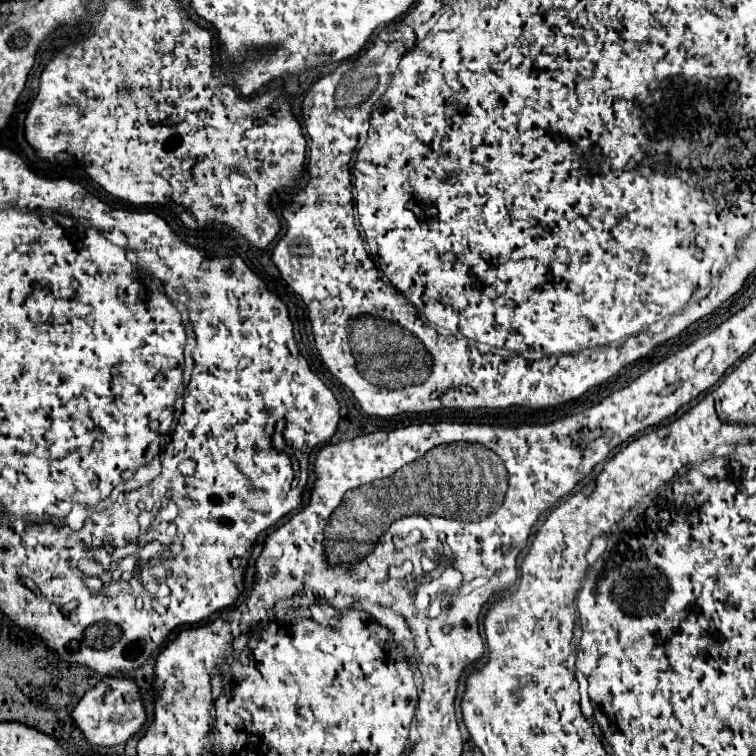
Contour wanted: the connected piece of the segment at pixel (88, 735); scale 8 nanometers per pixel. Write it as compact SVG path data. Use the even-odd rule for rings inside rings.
M104 677L100 683L96 683L84 693L80 703L72 711L72 719L90 745L112 747L126 743L146 723L146 705L142 701L142 689L130 677Z

